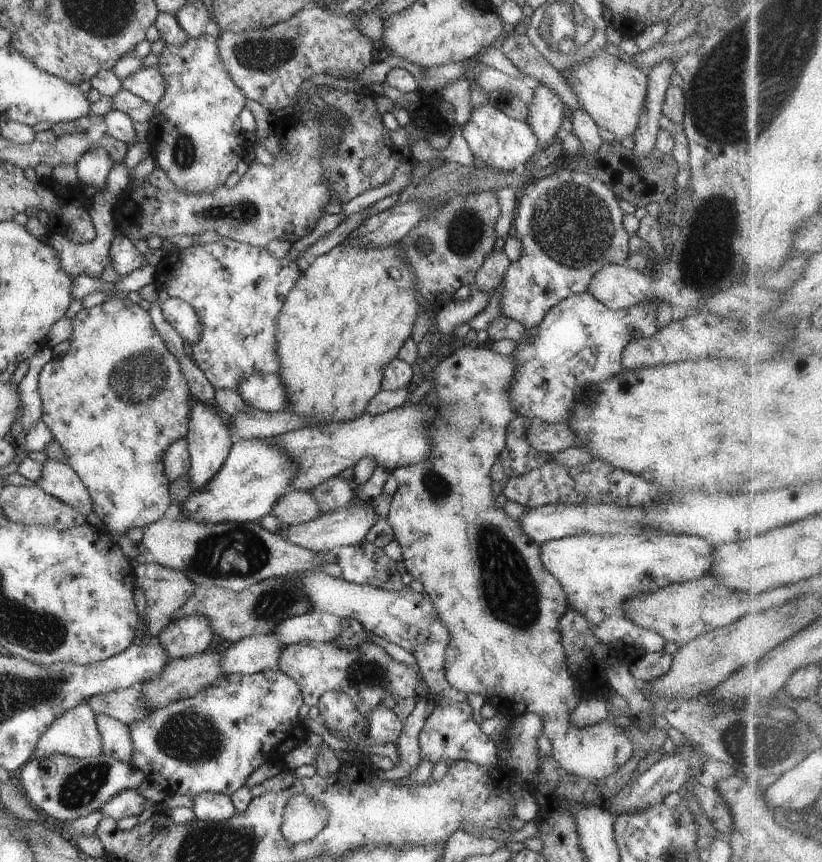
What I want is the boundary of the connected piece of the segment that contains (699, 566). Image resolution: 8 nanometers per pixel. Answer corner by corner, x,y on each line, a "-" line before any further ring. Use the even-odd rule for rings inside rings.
637,530
618,534
584,533
542,543
540,548
540,560
543,567
562,585
567,594
569,606
579,610
588,619
599,641
608,645
611,652
618,652
618,650
625,652
625,648
632,648
640,656
662,651
666,642
658,633
639,627
626,619
623,615
623,604
627,604
627,600
637,594
655,591
672,583
700,578
710,572
713,561
711,553
713,546
702,537
674,533
644,534

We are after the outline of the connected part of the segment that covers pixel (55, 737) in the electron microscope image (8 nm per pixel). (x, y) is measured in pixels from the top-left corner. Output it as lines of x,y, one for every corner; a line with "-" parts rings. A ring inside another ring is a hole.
86,702
68,709
40,737
31,758
44,758
52,753
79,759
106,755
103,754
96,717
97,714

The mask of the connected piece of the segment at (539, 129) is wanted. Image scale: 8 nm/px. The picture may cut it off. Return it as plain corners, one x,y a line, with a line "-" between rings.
538,85
534,91
532,104
529,106
526,124
531,127
542,149
548,148
557,138
562,118
564,102
548,87

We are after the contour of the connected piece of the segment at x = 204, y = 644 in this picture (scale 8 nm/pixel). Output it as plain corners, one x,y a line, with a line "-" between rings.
199,615
174,619
158,633
158,641
170,659
204,653
214,640
210,621

